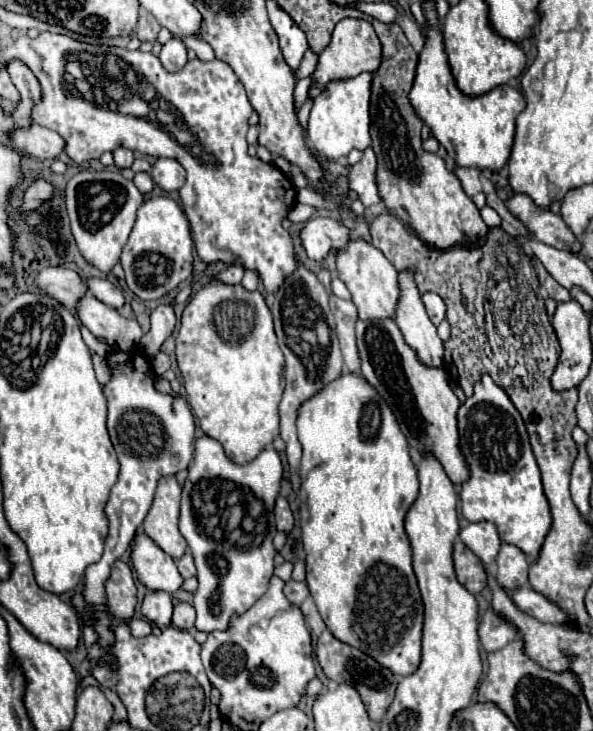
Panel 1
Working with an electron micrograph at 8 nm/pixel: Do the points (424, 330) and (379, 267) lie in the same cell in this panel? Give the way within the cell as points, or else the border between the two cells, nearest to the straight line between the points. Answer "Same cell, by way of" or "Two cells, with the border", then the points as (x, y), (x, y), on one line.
Two cells, with the border (394, 319), (394, 316), (396, 316), (397, 303), (400, 301), (401, 296), (399, 273)

